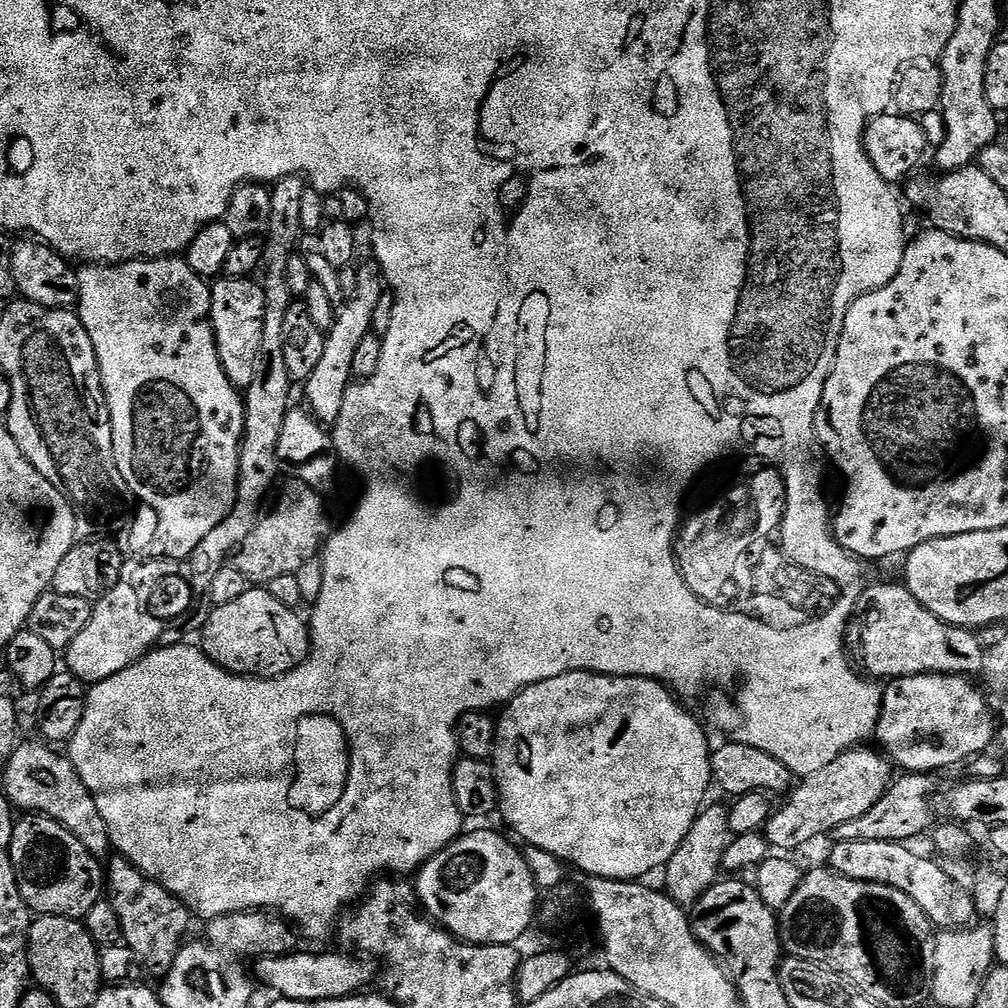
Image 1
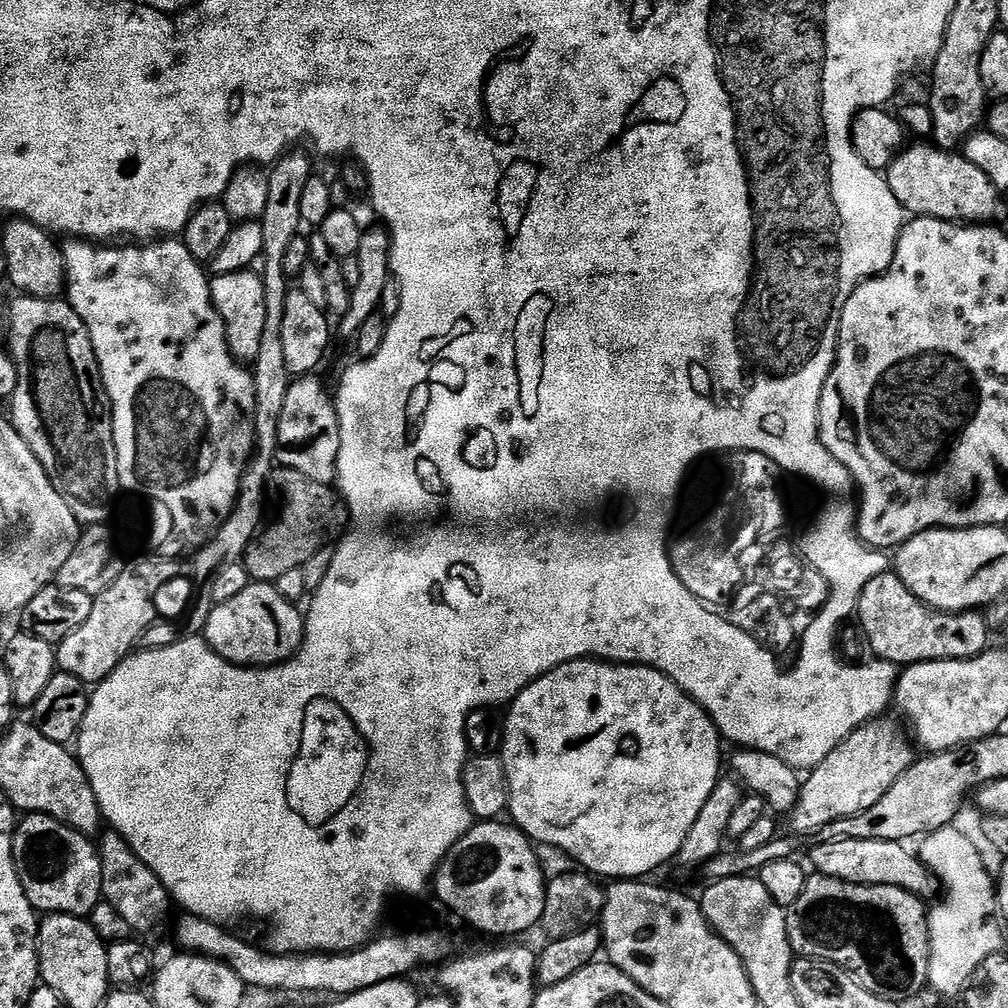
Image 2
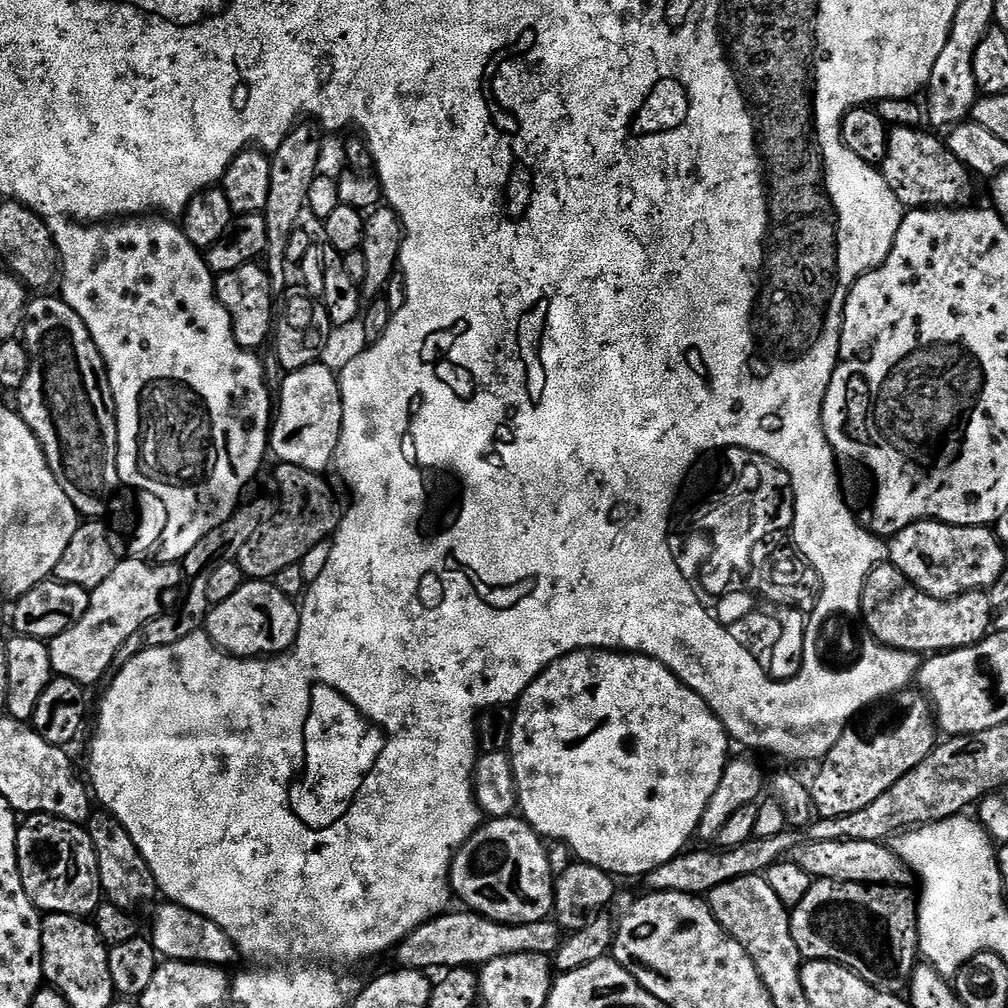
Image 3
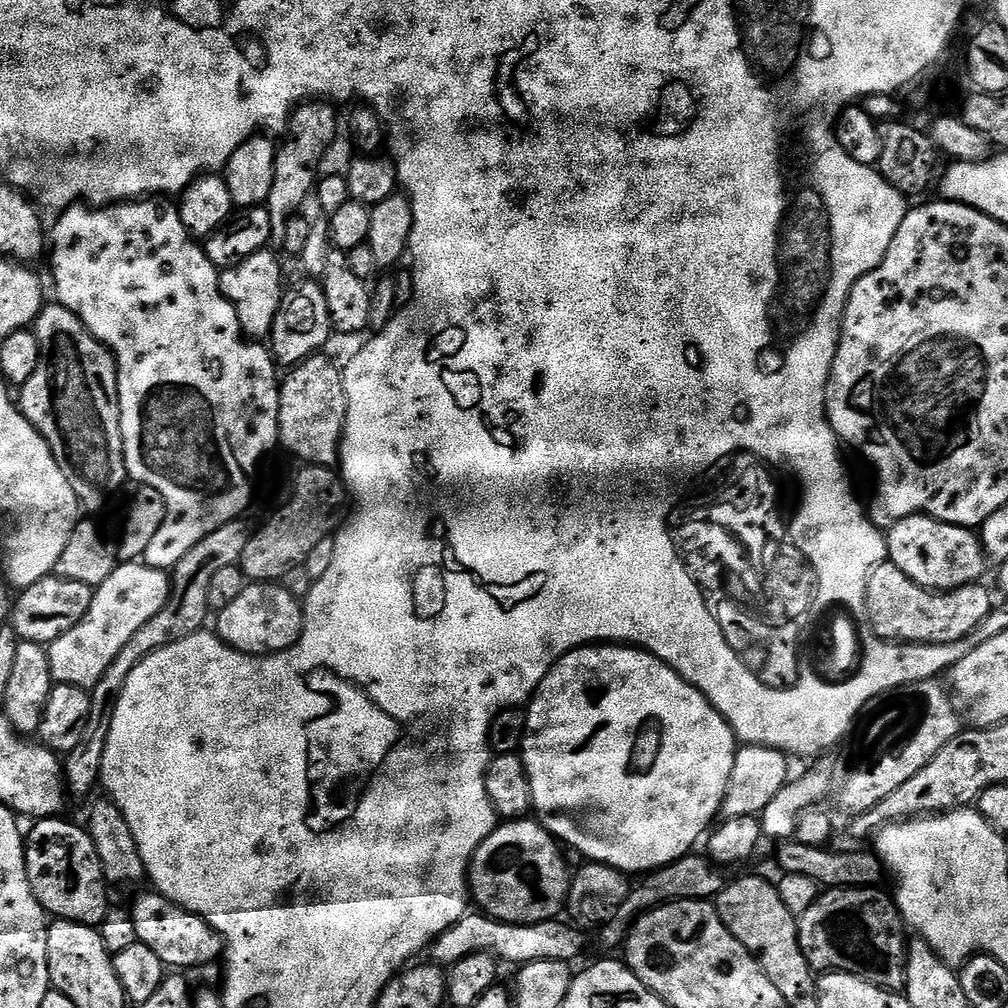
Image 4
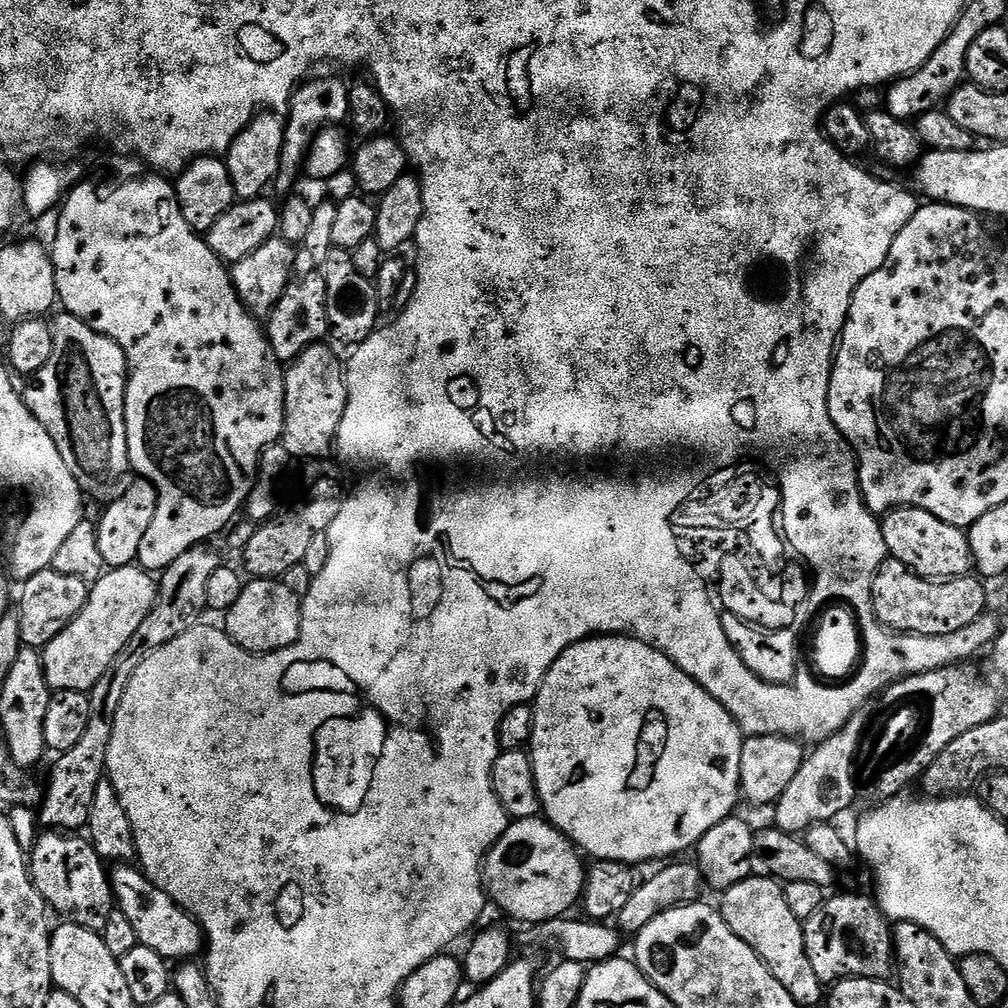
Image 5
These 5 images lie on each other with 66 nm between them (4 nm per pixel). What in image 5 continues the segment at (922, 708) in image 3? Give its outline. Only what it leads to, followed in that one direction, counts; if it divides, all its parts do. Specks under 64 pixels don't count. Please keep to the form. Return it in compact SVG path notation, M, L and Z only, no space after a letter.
M963 663L951 664L949 668L939 668L933 672L923 672L917 676L907 676L904 680L908 684L924 684L924 692L932 696L932 704L936 704L936 720L932 720L932 736L928 736L928 744L908 760L908 764L900 764L900 768L892 768L888 776L884 776L884 784L880 784L881 801L891 800L905 791L907 784L912 784L921 779L928 767L946 750L954 738L966 734L966 730L974 730L974 726L982 726L986 722L995 720L1001 715L1000 696L992 684L987 684L978 673Z

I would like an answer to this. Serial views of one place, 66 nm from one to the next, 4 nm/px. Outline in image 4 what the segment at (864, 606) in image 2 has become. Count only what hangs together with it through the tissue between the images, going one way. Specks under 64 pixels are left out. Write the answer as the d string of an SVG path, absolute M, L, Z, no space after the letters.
M879 564L868 575L864 605L874 634L883 640L902 644L949 644L964 640L990 614L994 599L984 582L951 588L949 592L933 592L914 583L898 566Z

